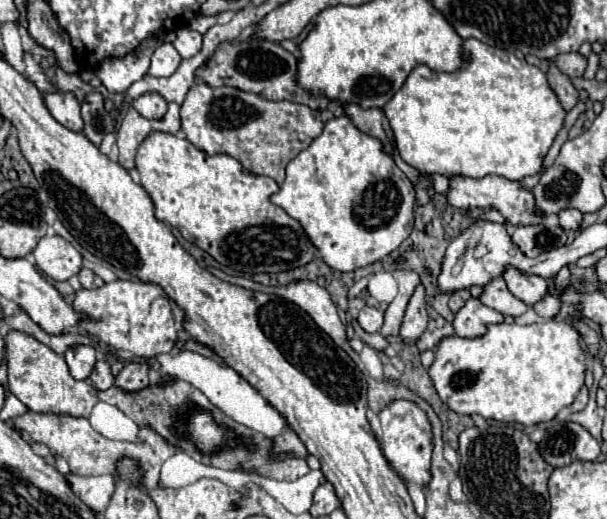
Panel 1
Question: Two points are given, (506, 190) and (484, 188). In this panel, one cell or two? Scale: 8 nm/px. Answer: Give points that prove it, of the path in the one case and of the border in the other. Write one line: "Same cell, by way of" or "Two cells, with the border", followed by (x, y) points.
Same cell, by way of (494, 185)

